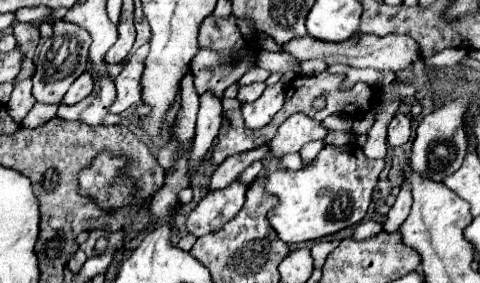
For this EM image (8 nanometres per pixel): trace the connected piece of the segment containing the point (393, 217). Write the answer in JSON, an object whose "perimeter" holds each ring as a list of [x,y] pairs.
{"perimeter":[[[402,184],[400,194],[398,194],[394,206],[390,208],[390,212],[386,214],[386,218],[384,218],[384,222],[382,222],[382,230],[384,230],[384,232],[390,232],[390,234],[392,234],[392,232],[398,232],[400,224],[406,220],[406,216],[408,216],[408,212],[410,212],[410,204],[412,204],[410,190],[408,190],[406,184]]]}

